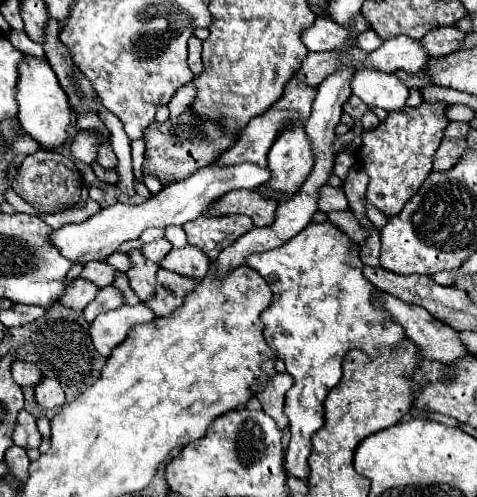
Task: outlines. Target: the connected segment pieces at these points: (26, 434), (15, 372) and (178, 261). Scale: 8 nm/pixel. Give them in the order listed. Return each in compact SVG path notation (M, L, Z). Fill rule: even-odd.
M21 410L17 416L17 426L13 432L13 442L21 448L37 448L41 444L41 434L35 424L35 416Z
M13 362L11 364L11 376L19 386L29 386L37 384L41 380L41 372L35 364L29 362Z
M187 244L185 248L173 248L163 260L161 260L161 268L189 276L189 278L197 278L203 280L205 274L209 272L209 264L211 260L205 256L205 252L201 252L201 248Z

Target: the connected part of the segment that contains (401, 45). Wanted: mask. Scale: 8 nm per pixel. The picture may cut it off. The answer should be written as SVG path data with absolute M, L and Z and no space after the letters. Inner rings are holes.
M397 36L391 40L385 40L377 50L367 54L363 60L363 68L381 70L381 72L419 72L427 64L427 54L423 46L417 40L409 40L407 36Z

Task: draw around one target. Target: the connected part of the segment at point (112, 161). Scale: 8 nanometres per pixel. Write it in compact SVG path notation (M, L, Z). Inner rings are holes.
M105 142L99 146L99 158L97 158L97 164L101 164L105 170L113 170L117 166L117 156L115 152L111 150L111 144Z

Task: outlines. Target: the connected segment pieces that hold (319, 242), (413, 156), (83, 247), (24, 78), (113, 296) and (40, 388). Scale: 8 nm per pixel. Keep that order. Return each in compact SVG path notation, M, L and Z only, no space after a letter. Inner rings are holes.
M329 220L323 224L311 222L305 230L293 236L281 248L267 250L263 254L253 254L245 258L245 264L257 270L267 280L273 292L273 306L269 306L269 310L265 310L261 318L265 324L263 334L269 348L285 362L287 372L295 380L285 398L285 414L289 418L289 430L291 430L291 440L285 454L285 470L289 476L307 480L309 478L307 458L311 454L311 436L323 426L323 402L327 394L341 382L343 356L351 348L359 348L369 356L375 356L381 346L393 346L401 342L405 338L405 332L399 324L391 320L391 316L385 310L381 310L379 304L375 306L371 302L375 286L361 274L363 264L359 260L359 252L353 250L353 242Z
M423 102L415 108L403 108L401 112L391 112L375 130L363 132L359 160L363 162L363 168L369 176L367 202L381 210L385 216L397 216L405 202L431 174L431 158L439 148L443 132L449 124L445 114L449 106L451 104L445 102ZM389 140L397 142L397 146L391 146Z
M253 162L245 164L233 164L233 166L205 166L191 174L189 178L165 186L159 194L151 196L147 202L135 206L135 204L113 204L109 208L101 208L95 216L81 224L65 224L63 228L55 230L51 234L51 242L61 250L65 258L71 262L89 262L89 260L103 260L105 256L113 254L123 242L137 240L139 234L149 228L165 228L171 224L183 226L189 220L195 220L199 216L205 216L207 210L227 192L231 190L257 190L261 184L265 184L271 178L269 168L261 168Z
M25 58L25 64L19 66L19 82L17 82L17 104L19 104L19 122L29 136L33 136L43 148L63 146L69 138L71 128L71 108L67 102L67 94L57 82L57 76L47 60Z
M109 284L109 286L103 286L99 290L97 298L83 310L83 314L85 314L85 320L91 322L97 314L107 312L107 310L115 310L119 306L123 306L123 294L113 284Z
M45 378L41 380L41 384L35 386L35 400L41 408L51 410L51 408L61 408L65 404L65 394L57 380Z

